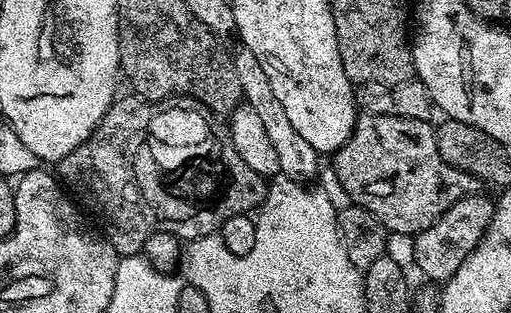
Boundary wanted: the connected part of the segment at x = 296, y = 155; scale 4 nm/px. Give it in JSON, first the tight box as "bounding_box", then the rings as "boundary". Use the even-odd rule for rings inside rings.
{"bounding_box":[231,44,321,180],"boundary":[[[239,44],[236,47],[236,50],[233,50],[231,54],[231,59],[233,60],[233,68],[237,68],[237,80],[241,80],[243,97],[246,105],[257,111],[257,116],[265,127],[269,141],[273,143],[273,148],[277,152],[280,171],[289,178],[311,180],[315,169],[321,162],[321,156],[313,148],[313,144],[307,143],[298,134],[297,128],[293,128],[289,116],[285,116],[285,108],[281,108],[277,96],[273,96],[273,88],[269,88],[269,76],[265,76],[265,72],[261,68],[261,60],[257,60],[257,56],[253,56],[253,51],[248,46]]]}

